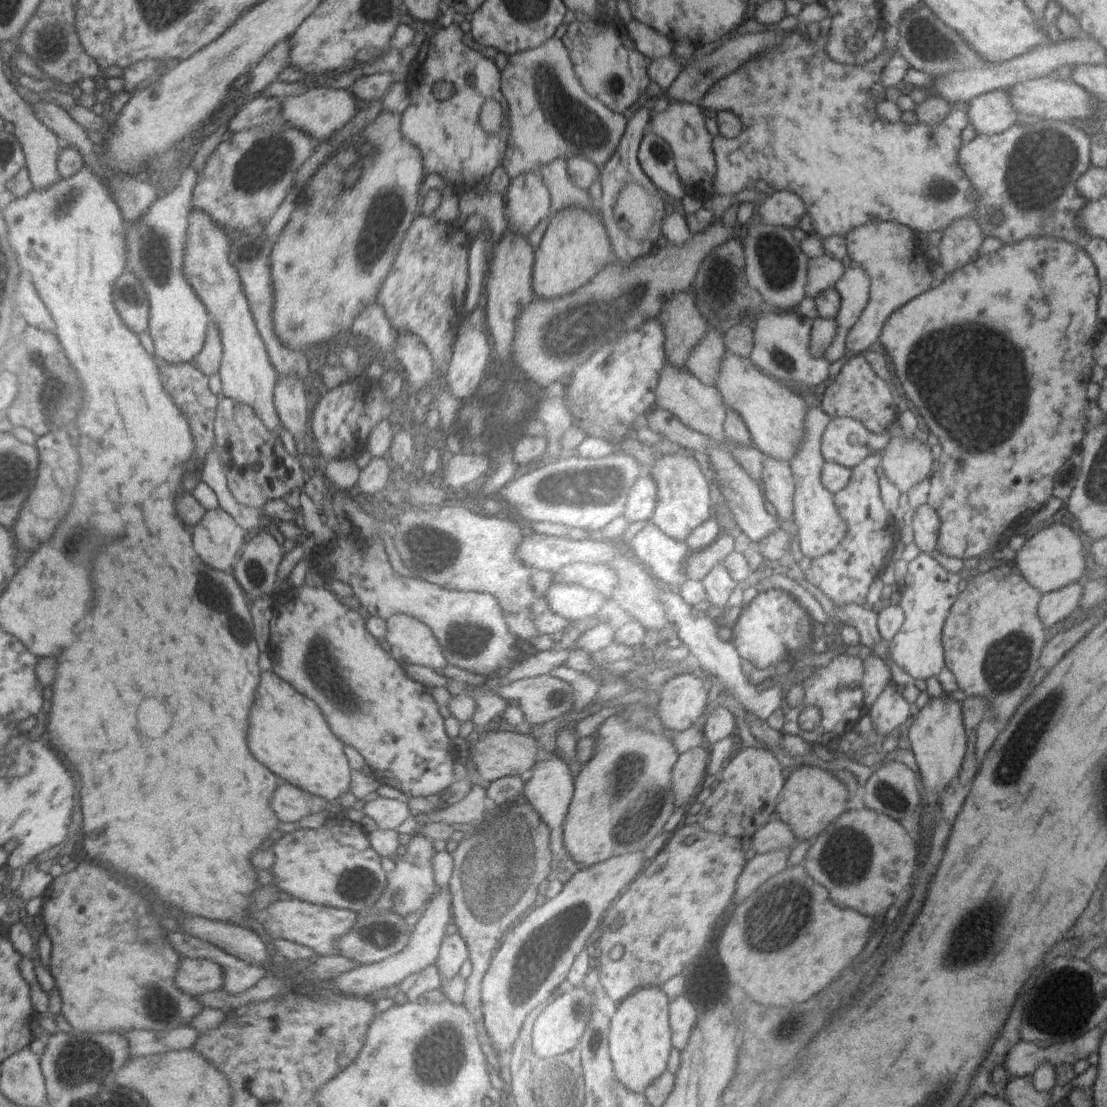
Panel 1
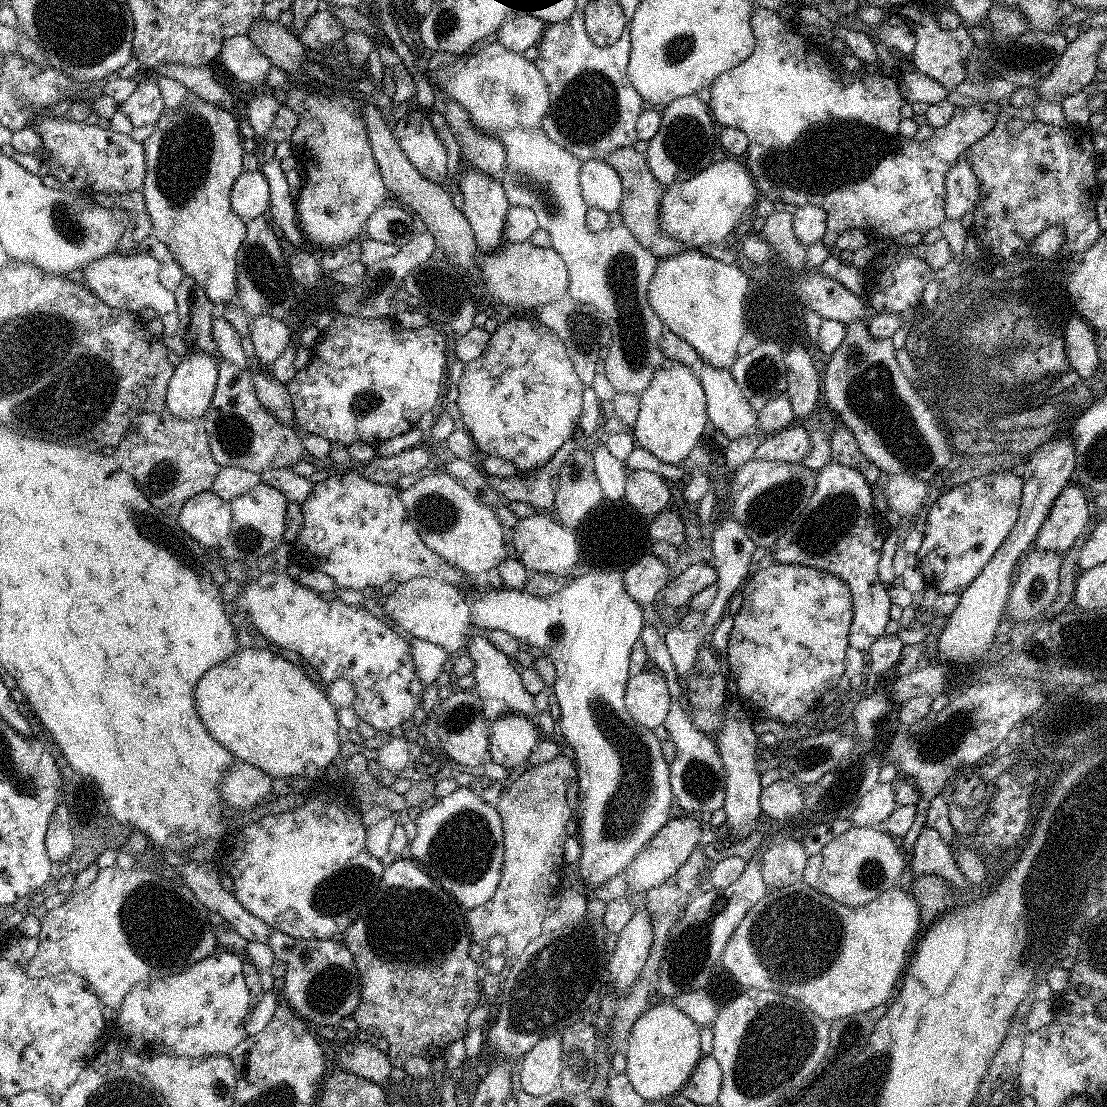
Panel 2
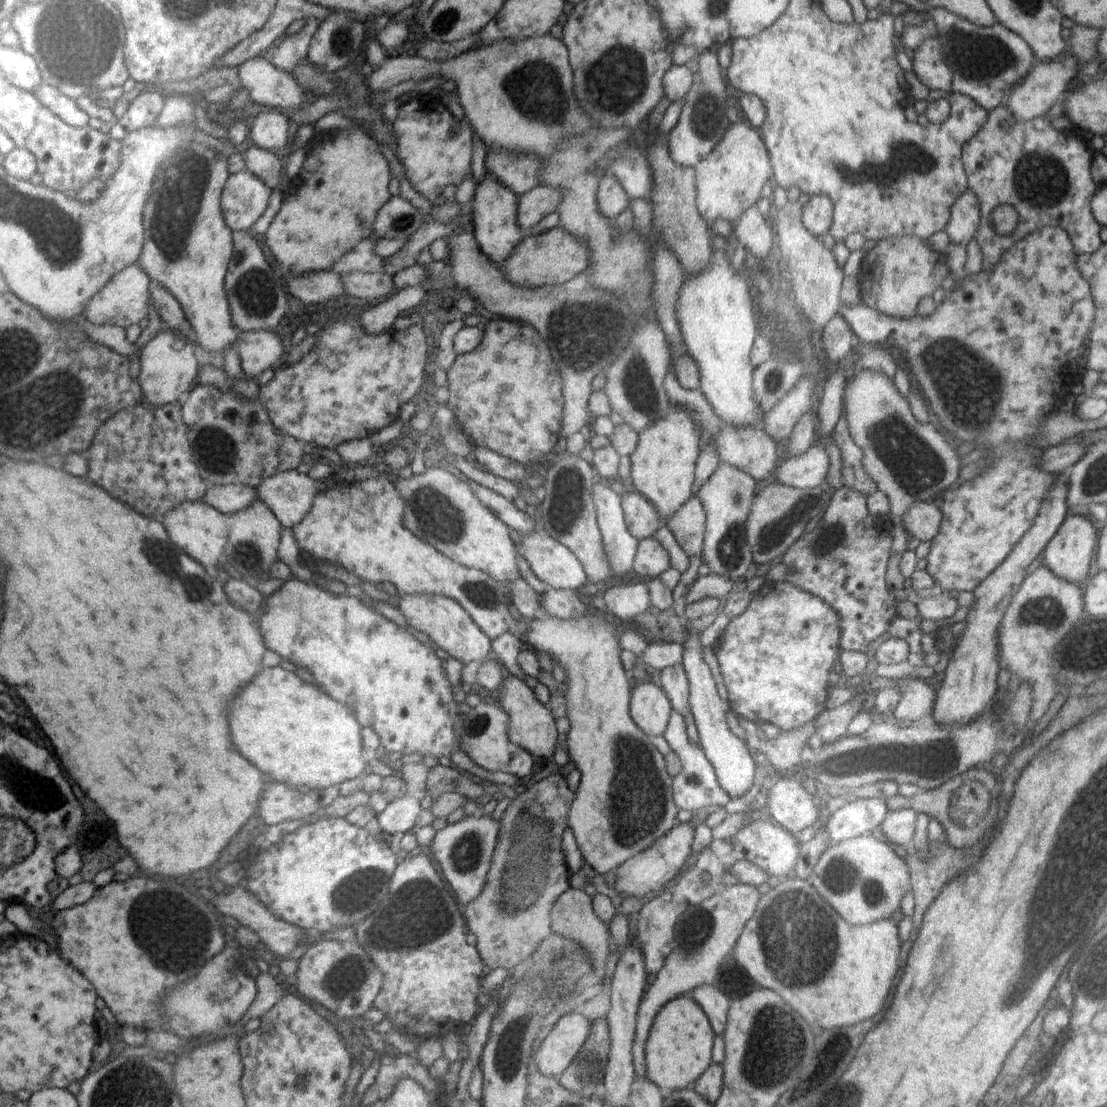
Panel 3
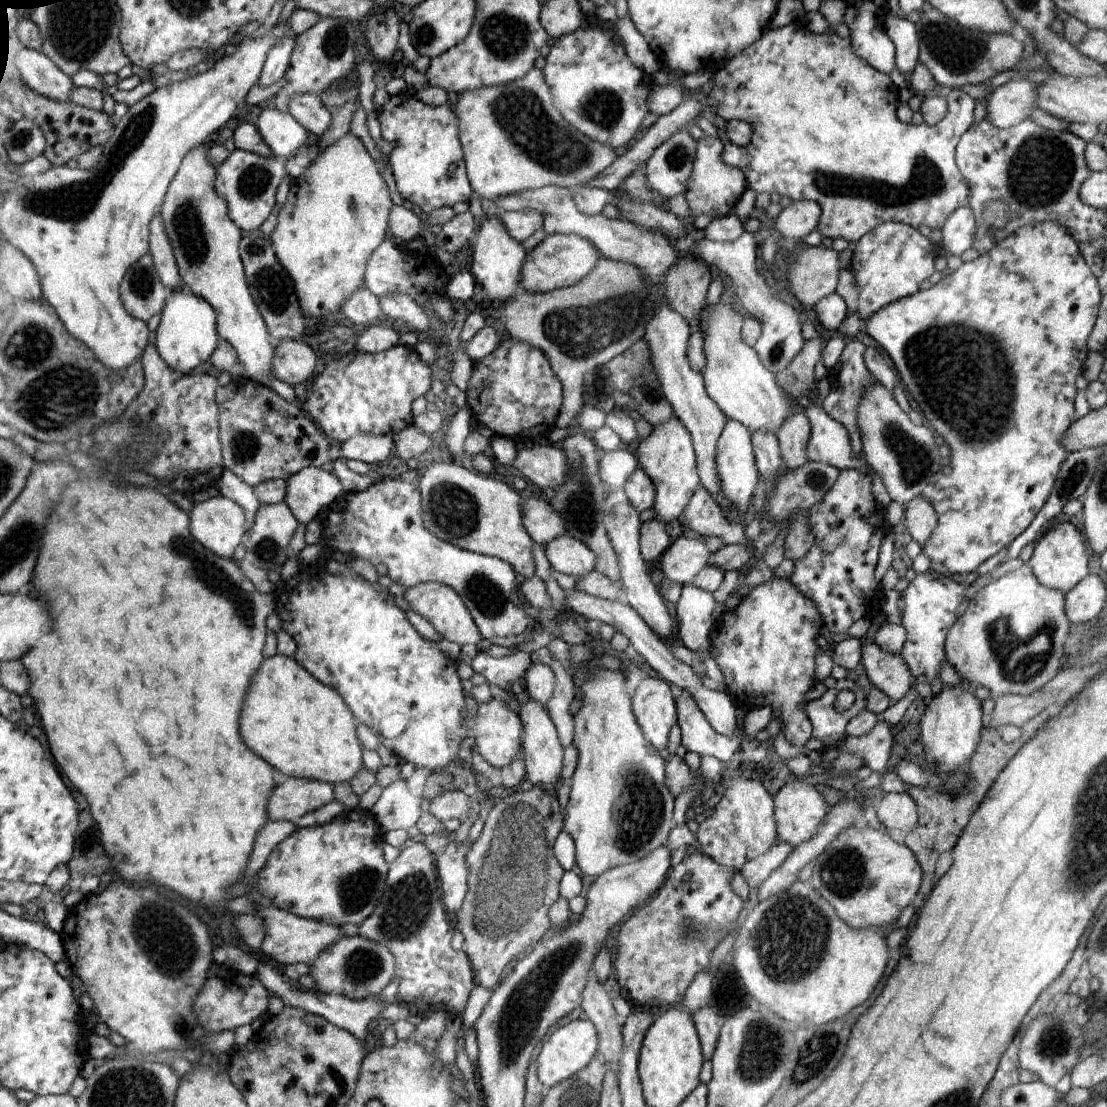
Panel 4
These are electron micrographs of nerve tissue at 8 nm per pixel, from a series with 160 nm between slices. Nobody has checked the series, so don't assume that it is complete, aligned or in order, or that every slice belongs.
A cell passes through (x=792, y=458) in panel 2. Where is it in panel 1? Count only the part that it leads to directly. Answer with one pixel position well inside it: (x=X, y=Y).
(x=845, y=441)

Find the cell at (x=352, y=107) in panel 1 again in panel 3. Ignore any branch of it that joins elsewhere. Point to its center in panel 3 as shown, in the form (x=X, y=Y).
(x=269, y=131)

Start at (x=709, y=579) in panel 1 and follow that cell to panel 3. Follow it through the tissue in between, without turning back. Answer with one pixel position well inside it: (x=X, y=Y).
(x=726, y=755)

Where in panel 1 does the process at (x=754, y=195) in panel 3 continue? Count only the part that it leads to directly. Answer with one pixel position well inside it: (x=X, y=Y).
(x=683, y=129)

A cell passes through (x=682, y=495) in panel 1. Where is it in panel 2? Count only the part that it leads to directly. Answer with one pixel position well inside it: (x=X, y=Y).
(x=671, y=417)

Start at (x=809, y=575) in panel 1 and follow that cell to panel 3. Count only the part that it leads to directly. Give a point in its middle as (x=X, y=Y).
(x=842, y=563)

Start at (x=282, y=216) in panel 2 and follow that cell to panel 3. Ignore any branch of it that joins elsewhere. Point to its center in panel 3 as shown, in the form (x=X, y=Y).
(x=263, y=164)

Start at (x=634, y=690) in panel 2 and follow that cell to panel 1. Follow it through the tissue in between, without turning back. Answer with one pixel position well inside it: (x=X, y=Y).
(x=683, y=701)

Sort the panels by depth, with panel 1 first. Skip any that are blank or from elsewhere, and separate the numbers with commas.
1, 4, 3, 2

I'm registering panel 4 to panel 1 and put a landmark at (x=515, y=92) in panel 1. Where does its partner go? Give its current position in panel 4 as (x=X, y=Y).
(x=489, y=133)

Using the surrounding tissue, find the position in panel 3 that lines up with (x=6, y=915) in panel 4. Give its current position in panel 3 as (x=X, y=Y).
(x=14, y=915)

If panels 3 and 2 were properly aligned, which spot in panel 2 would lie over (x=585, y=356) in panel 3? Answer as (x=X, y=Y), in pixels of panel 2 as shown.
(x=587, y=350)

